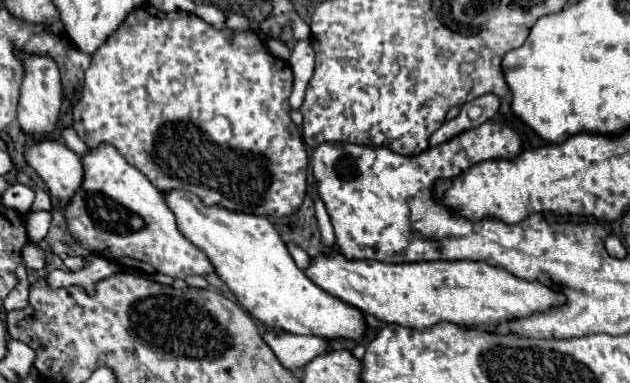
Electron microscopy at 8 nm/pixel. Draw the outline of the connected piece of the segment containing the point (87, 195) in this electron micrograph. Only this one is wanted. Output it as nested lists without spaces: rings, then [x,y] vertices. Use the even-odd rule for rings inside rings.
[[[101,144],[81,158],[85,178],[75,198],[65,206],[69,234],[89,252],[97,252],[123,268],[141,270],[147,274],[165,274],[171,278],[207,276],[215,272],[203,250],[191,244],[177,228],[175,214],[167,206],[163,194],[133,168],[113,146]],[[131,218],[141,218],[145,224],[133,228]]]

